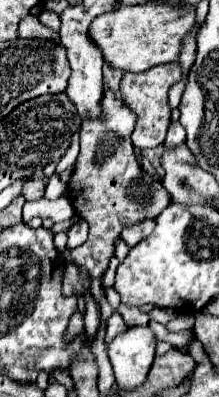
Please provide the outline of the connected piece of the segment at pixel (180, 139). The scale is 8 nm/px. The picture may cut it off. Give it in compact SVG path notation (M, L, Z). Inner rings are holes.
M172 123L170 129L168 129L168 135L166 135L166 141L164 141L164 147L166 149L172 149L172 147L178 147L180 143L184 143L186 139L186 131L180 123Z

